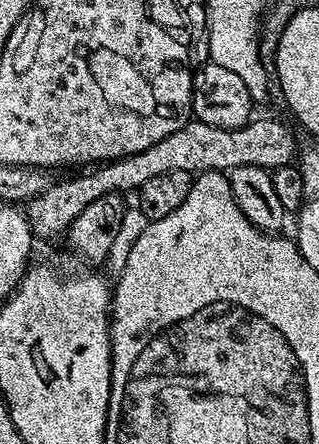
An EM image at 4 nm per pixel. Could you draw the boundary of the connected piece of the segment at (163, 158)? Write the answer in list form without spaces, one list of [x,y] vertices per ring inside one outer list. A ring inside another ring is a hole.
[[[255,117],[245,122],[240,128],[216,128],[212,124],[204,124],[197,120],[185,122],[172,136],[164,136],[164,140],[156,140],[152,148],[144,148],[144,152],[136,152],[132,156],[115,158],[112,162],[95,165],[87,174],[78,174],[75,178],[55,181],[44,192],[25,203],[24,213],[35,239],[54,238],[65,235],[72,220],[88,208],[88,204],[100,200],[100,196],[109,194],[129,195],[137,192],[148,180],[160,176],[164,172],[179,170],[197,176],[204,170],[229,172],[241,166],[289,166],[295,161],[294,134],[282,122],[274,118]]]

